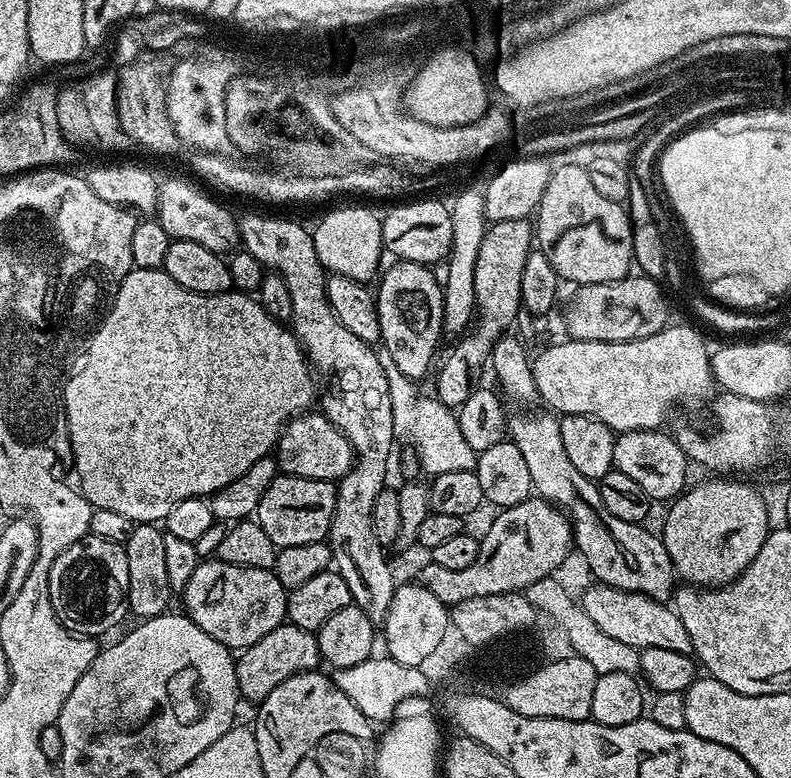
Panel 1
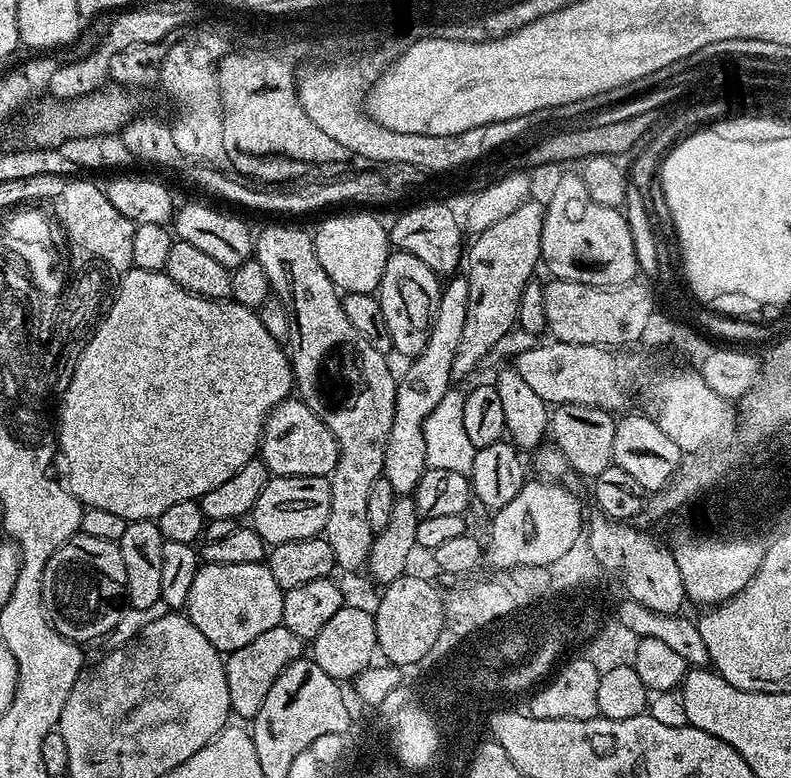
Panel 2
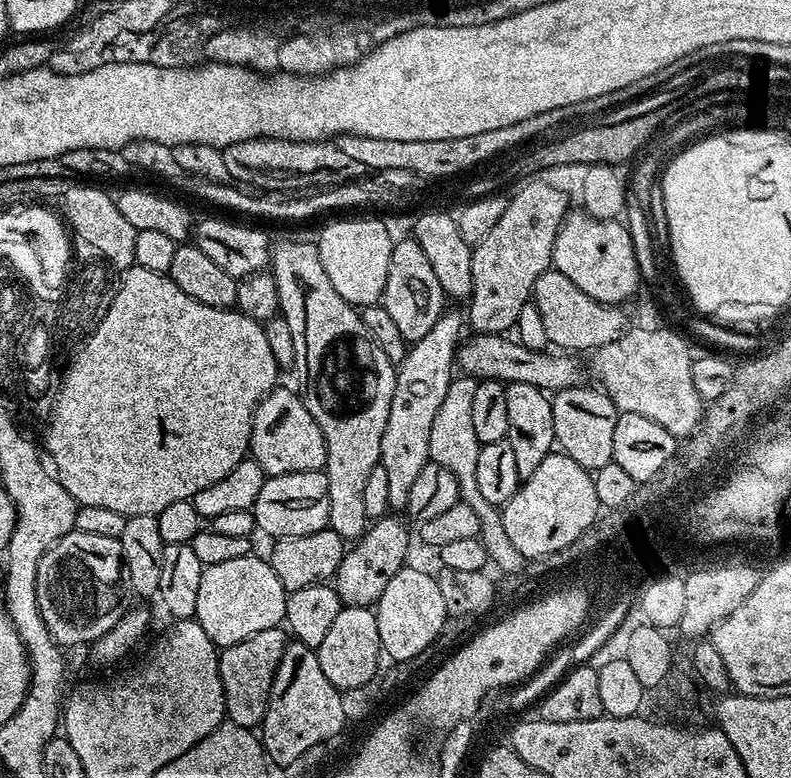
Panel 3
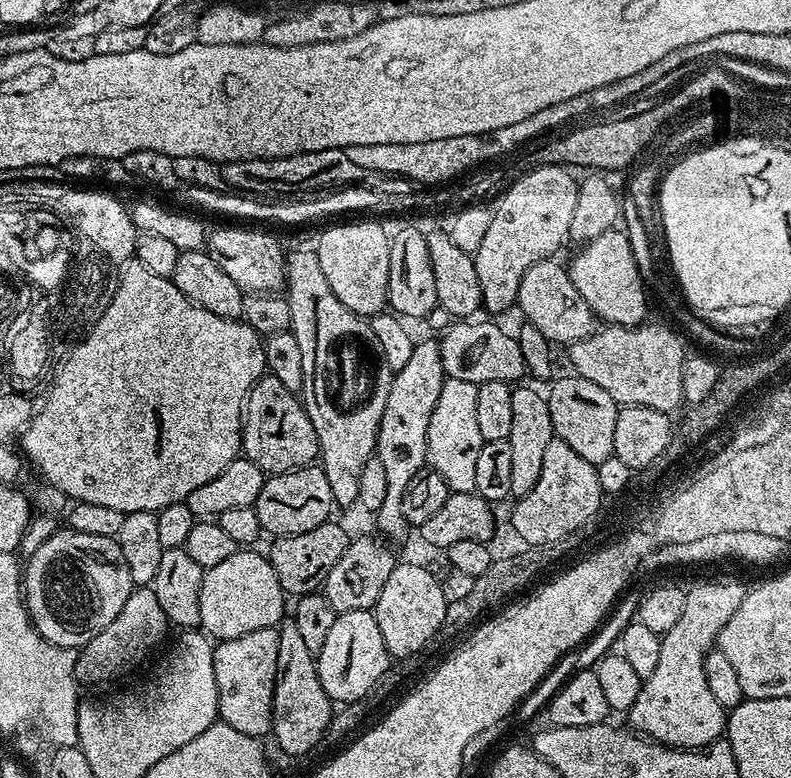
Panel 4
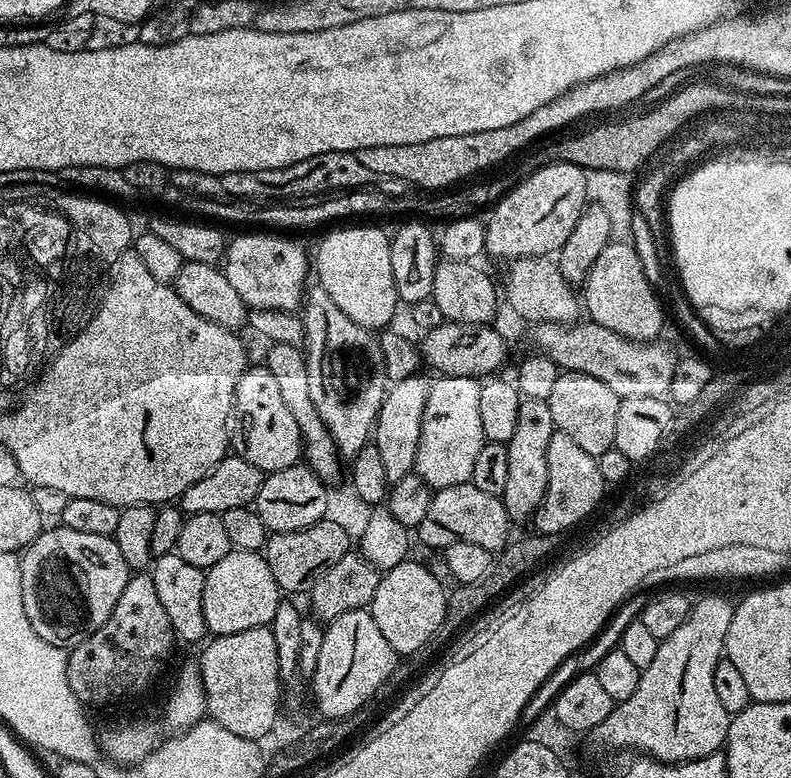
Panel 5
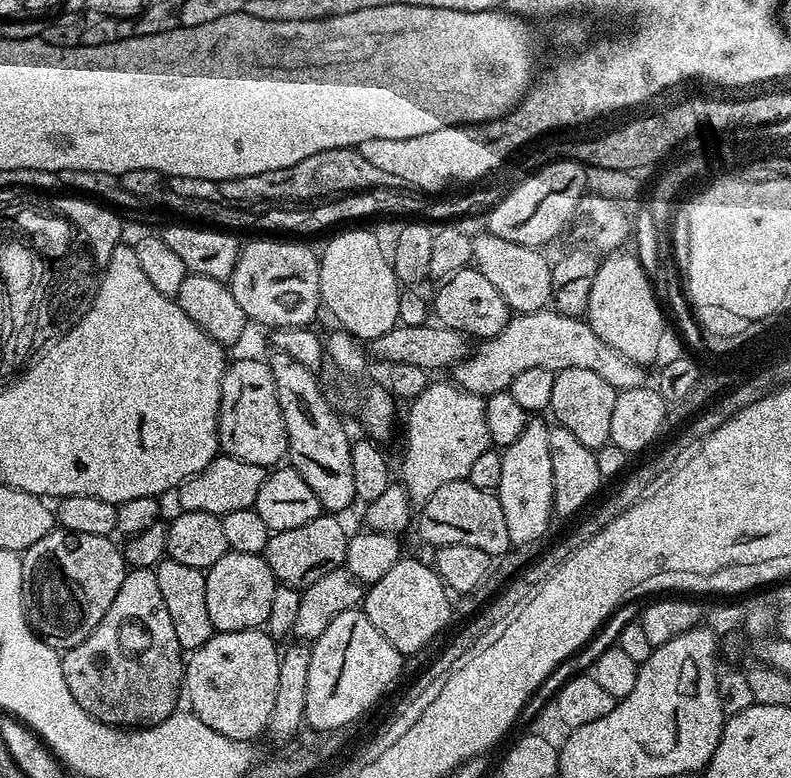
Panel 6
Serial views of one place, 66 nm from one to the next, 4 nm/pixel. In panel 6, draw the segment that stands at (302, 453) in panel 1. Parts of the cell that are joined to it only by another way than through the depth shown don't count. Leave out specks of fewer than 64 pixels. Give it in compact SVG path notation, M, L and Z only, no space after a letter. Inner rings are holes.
M263 359L236 360L233 364L231 361L225 367L220 391L220 446L223 455L266 470L279 465L287 457L286 422L278 406L274 378Z

